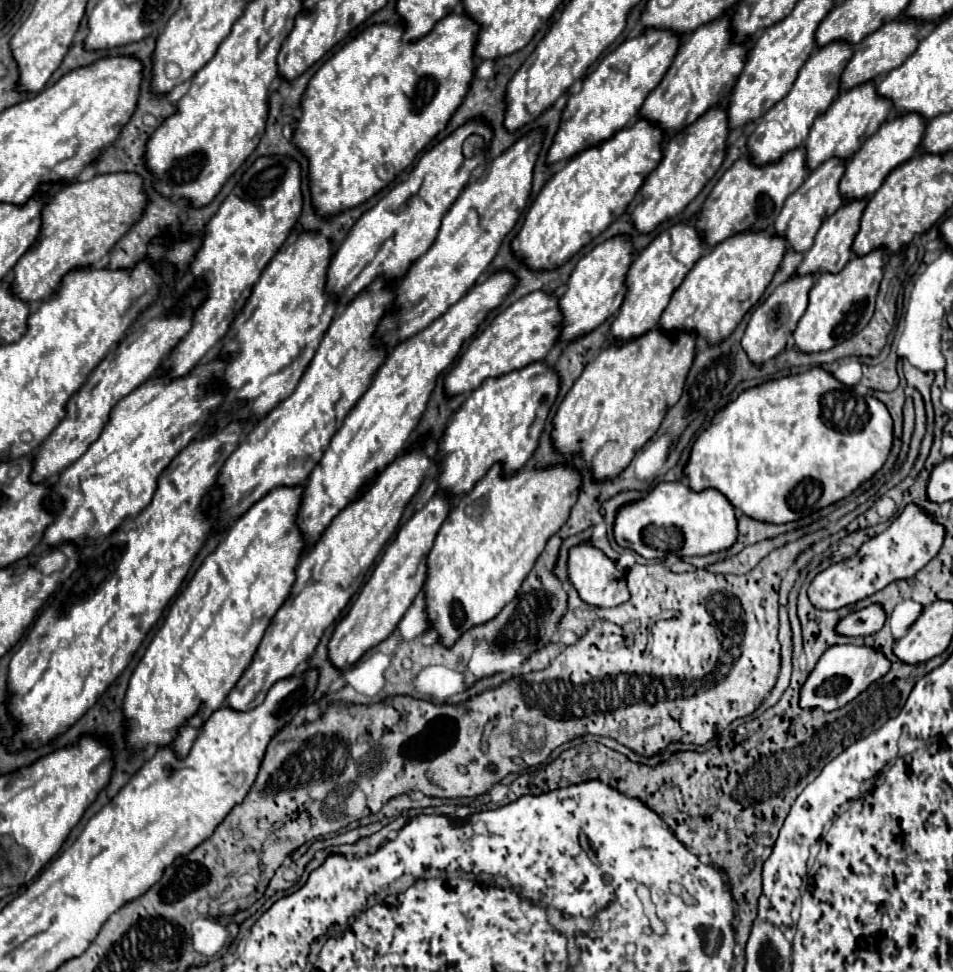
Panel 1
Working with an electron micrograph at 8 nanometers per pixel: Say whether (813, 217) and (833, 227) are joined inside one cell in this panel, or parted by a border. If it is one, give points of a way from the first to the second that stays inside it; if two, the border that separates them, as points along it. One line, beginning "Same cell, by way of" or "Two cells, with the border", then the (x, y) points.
Two cells, with the border (803, 254), (806, 254), (813, 246), (815, 235), (821, 228), (824, 220), (828, 219), (828, 216), (833, 215), (845, 203)

